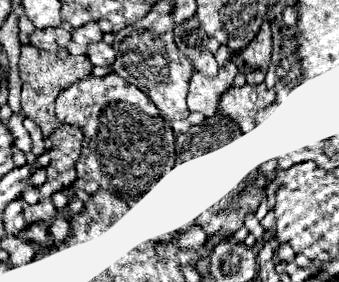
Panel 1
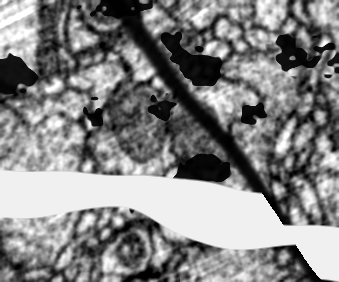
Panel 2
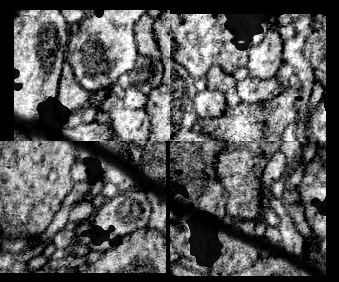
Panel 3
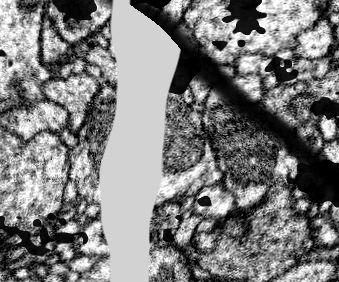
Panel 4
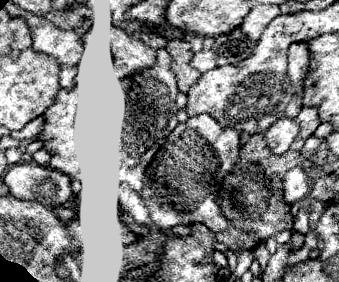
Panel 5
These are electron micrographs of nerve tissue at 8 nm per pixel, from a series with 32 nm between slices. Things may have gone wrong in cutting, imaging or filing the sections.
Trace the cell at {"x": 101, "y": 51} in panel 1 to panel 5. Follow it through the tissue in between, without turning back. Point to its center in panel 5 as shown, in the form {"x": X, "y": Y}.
{"x": 281, "y": 135}

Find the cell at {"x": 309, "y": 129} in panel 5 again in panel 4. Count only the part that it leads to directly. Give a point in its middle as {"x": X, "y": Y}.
{"x": 249, "y": 64}

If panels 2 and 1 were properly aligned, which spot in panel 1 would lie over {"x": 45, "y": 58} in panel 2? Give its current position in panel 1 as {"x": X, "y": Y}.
{"x": 293, "y": 66}

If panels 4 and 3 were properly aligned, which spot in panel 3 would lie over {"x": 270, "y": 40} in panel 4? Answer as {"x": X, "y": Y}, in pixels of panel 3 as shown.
{"x": 231, "y": 54}

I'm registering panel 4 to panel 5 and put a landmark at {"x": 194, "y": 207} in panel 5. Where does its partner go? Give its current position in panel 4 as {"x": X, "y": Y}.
{"x": 270, "y": 168}

